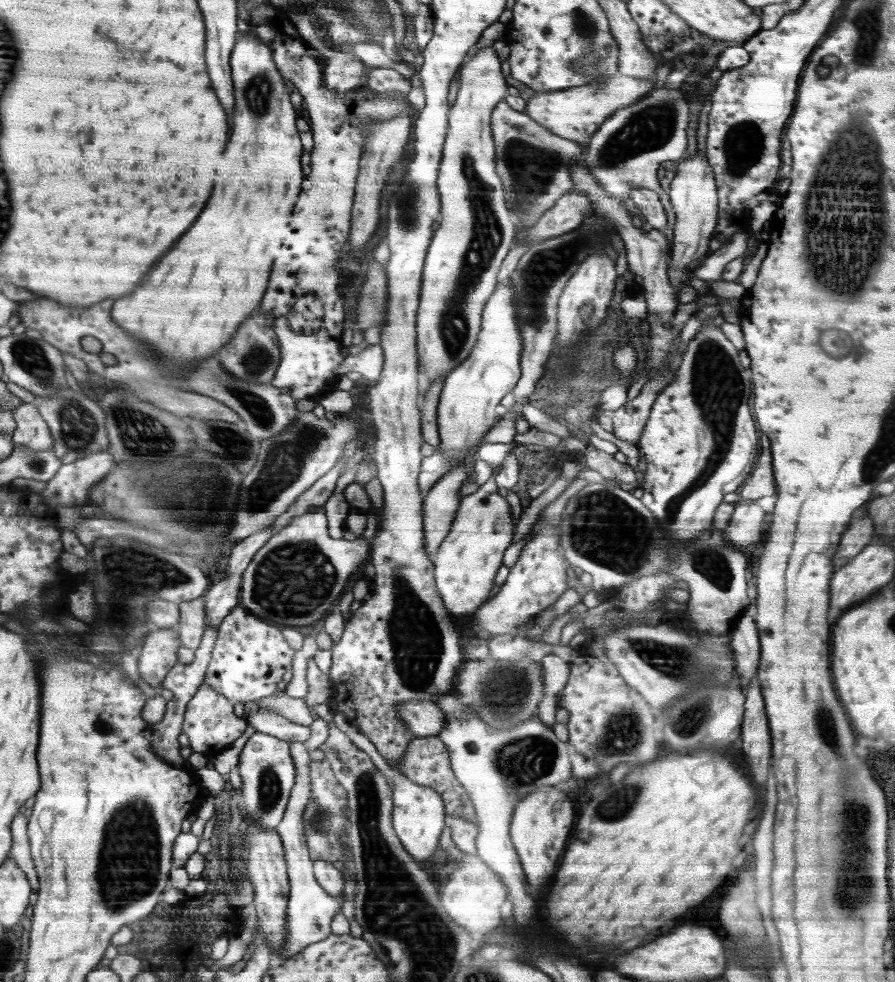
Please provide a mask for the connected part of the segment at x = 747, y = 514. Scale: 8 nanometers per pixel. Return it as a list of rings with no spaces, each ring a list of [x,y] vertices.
[[[757,500],[737,501],[728,527],[721,534],[731,546],[750,546],[764,526],[764,508]]]

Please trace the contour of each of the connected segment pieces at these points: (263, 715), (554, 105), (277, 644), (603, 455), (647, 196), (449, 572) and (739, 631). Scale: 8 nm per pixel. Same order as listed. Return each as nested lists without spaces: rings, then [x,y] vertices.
[[[270,709],[250,711],[246,717],[243,717],[252,732],[274,735],[276,738],[285,739],[288,742],[304,743],[311,735],[310,726],[296,724]]]
[[[616,72],[603,80],[579,87],[536,93],[536,96],[527,101],[523,112],[542,124],[548,131],[568,140],[579,142],[586,152],[591,136],[596,133],[597,128],[601,127],[616,110],[646,96],[654,88],[654,84],[653,78],[643,80],[643,78],[634,78]]]
[[[240,604],[222,619],[217,631],[217,639],[212,649],[204,683],[212,687],[217,693],[225,696],[230,701],[230,704],[234,706],[237,706],[240,702],[246,703],[250,702],[250,700],[259,700],[275,694],[278,682],[282,680],[282,675],[292,668],[291,664],[295,653],[285,641],[281,628],[260,620]]]
[[[594,448],[586,454],[586,462],[588,468],[598,472],[604,479],[630,483],[633,489],[638,487],[634,469],[628,464],[620,464],[613,455]]]
[[[636,187],[630,191],[628,205],[638,212],[644,222],[651,224],[654,229],[661,231],[666,226],[666,213],[662,208],[657,192]]]
[[[491,477],[461,501],[450,533],[434,555],[437,587],[445,600],[446,610],[455,618],[479,610],[492,592],[498,569],[503,565],[505,550],[513,543],[514,521],[508,502],[497,492]]]
[[[752,602],[728,635],[742,688],[746,688],[756,678],[760,669],[761,644],[755,623],[756,615],[756,605]]]

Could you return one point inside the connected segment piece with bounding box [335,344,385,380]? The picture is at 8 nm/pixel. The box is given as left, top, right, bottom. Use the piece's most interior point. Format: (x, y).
(369, 362)

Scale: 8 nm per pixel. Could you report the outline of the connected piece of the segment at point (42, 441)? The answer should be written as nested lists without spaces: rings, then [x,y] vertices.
[[[22,403],[14,417],[17,421],[12,437],[15,447],[26,447],[32,452],[52,450],[54,439],[35,403]]]

